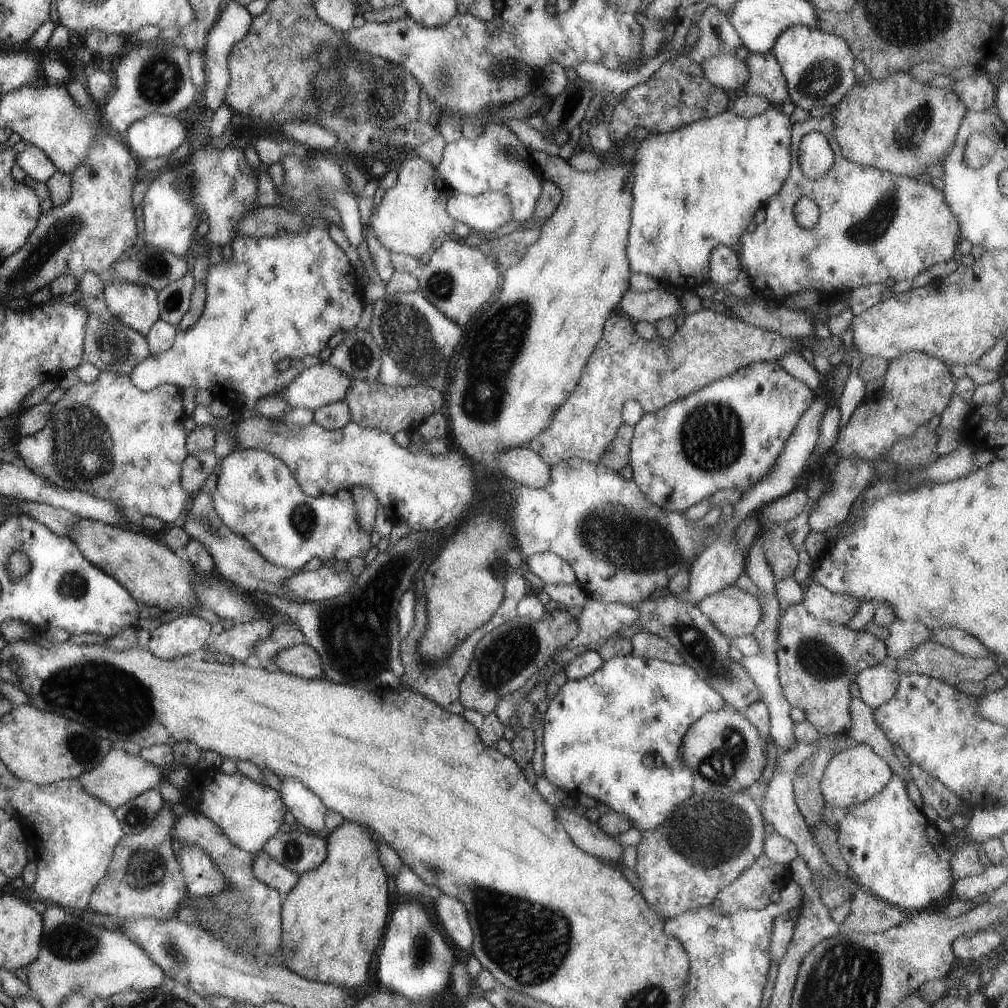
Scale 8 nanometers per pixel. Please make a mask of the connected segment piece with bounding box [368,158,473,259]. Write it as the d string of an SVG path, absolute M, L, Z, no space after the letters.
M408 158L400 166L396 184L385 191L378 206L372 209L368 228L391 254L426 259L441 241L451 235L457 234L463 241L473 238L472 230L466 224L457 223L446 213L446 200L451 193L426 160Z

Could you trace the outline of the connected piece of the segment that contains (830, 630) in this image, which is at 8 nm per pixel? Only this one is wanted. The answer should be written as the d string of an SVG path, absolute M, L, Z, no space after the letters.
M790 604L778 626L778 681L790 707L803 708L806 718L818 728L818 737L850 729L850 684L866 668L881 664L887 657L884 640L815 618L799 604Z

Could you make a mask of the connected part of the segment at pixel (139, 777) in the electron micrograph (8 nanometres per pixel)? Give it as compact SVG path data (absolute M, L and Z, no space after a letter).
M114 745L96 768L82 774L77 780L90 796L96 796L104 804L116 809L118 806L128 803L132 798L136 798L138 794L158 788L164 777L163 771L156 768L154 764L150 764L148 760L140 758L139 755L127 753L121 745Z

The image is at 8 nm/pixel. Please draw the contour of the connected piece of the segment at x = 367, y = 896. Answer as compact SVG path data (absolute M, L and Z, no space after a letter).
M345 820L344 824L340 824L326 839L326 842L328 842L328 846L326 846L328 854L326 854L326 860L322 862L322 865L316 868L316 870L300 875L298 884L288 892L288 895L283 897L281 913L281 962L290 971L294 971L295 974L312 981L332 984L346 989L356 988L367 981L370 962L372 962L372 956L374 956L378 944L380 944L380 941L384 937L388 923L388 912L390 912L389 907L391 906L391 901L388 899L388 886L386 886L388 884L388 876L379 860L376 840L377 837L372 836L366 830L366 827L356 822Z

